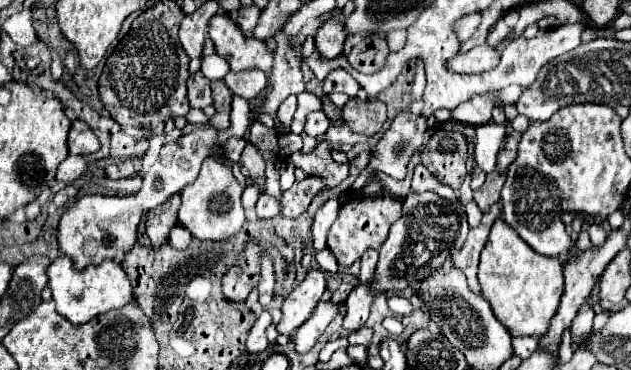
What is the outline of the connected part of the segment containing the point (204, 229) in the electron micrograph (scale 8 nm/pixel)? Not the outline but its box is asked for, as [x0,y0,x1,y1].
[179,156,245,240]

